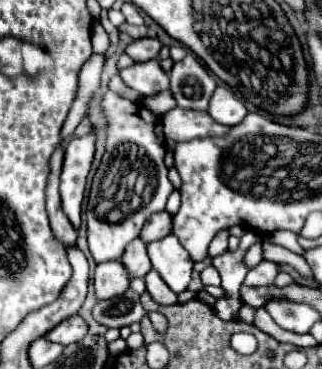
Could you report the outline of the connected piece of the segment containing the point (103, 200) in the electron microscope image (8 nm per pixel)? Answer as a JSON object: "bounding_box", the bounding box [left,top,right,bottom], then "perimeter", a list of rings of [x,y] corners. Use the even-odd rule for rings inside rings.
{"bounding_box":[85,92,175,262],"perimeter":[[[105,92],[101,110],[107,118],[107,142],[87,196],[85,216],[91,256],[95,262],[109,262],[121,258],[125,246],[139,236],[151,214],[165,210],[165,202],[175,188],[167,178],[167,166],[163,162],[165,136],[161,116],[115,92]]]}

